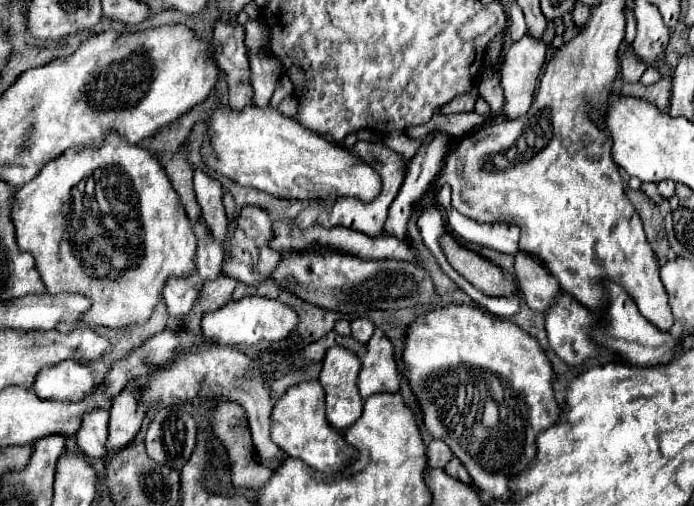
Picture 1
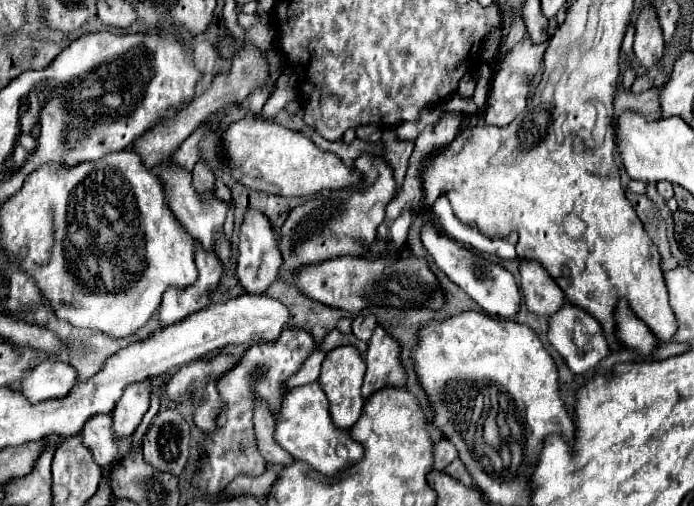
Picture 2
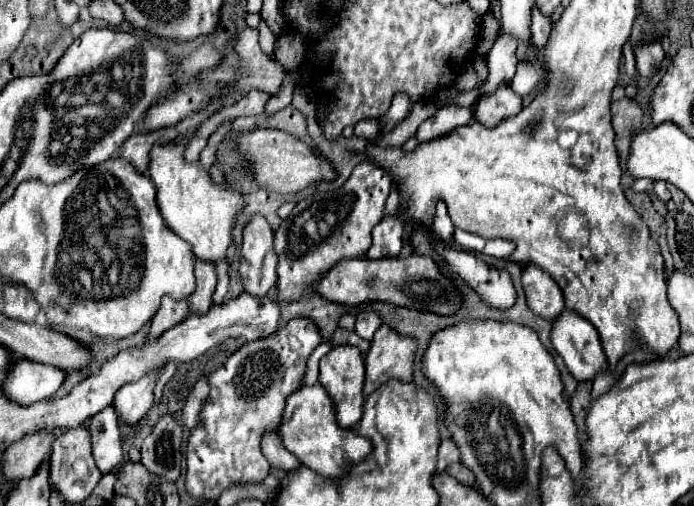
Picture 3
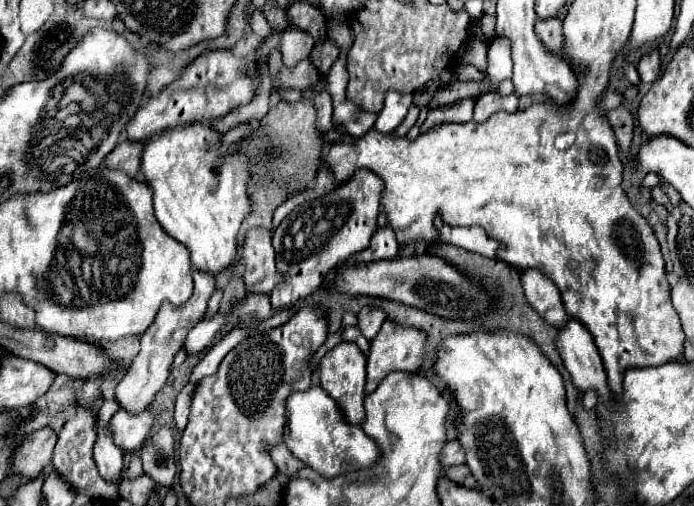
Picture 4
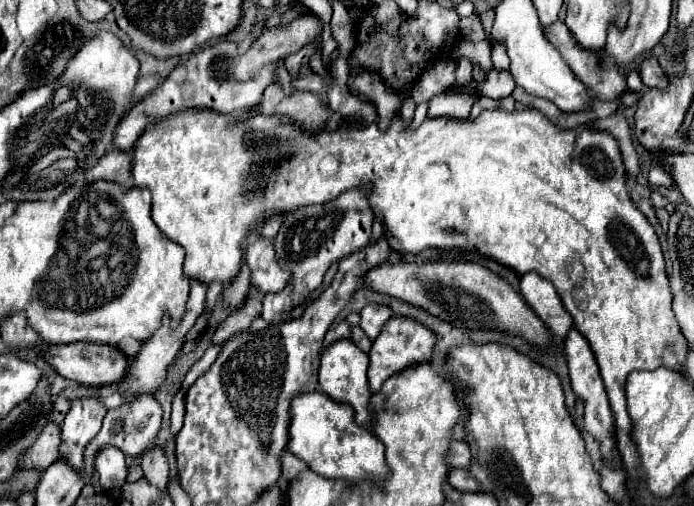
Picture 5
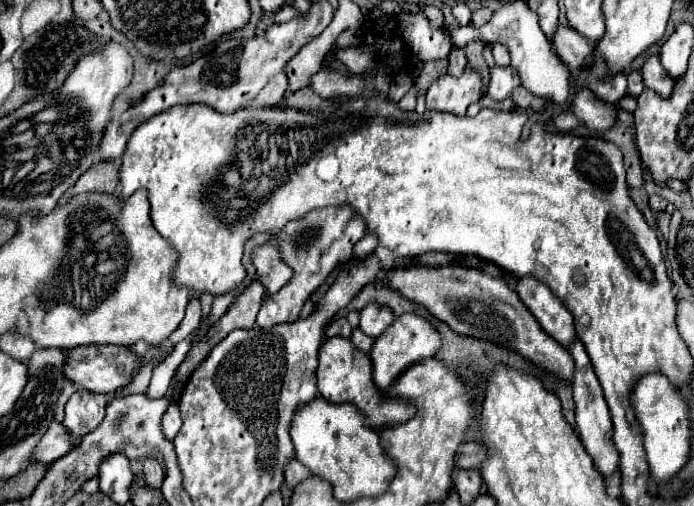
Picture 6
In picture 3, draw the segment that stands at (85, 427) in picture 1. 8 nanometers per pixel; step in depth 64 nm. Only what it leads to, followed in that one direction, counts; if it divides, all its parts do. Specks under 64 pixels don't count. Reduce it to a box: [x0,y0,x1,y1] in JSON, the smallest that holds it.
[90,406,122,474]

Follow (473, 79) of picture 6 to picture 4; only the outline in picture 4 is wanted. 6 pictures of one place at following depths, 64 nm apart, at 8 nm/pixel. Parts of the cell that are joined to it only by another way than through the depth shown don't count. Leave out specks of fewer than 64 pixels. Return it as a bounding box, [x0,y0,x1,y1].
[422,98,474,130]

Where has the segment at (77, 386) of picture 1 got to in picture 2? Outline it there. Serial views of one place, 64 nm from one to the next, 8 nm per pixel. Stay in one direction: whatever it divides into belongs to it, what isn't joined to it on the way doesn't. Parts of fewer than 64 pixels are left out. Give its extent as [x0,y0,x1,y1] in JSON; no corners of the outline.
[20,360,76,402]

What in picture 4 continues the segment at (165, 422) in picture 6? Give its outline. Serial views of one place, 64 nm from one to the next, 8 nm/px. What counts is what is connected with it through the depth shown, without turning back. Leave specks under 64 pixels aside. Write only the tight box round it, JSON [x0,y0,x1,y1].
[174,384,196,430]

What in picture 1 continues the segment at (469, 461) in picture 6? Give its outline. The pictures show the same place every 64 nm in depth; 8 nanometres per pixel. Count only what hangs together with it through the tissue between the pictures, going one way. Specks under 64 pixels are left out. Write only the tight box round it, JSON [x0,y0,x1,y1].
[426,440,454,468]

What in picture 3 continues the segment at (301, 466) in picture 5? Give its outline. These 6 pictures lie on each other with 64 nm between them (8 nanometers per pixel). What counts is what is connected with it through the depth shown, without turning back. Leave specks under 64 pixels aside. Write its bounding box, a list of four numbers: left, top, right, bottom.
[262,434,300,472]

